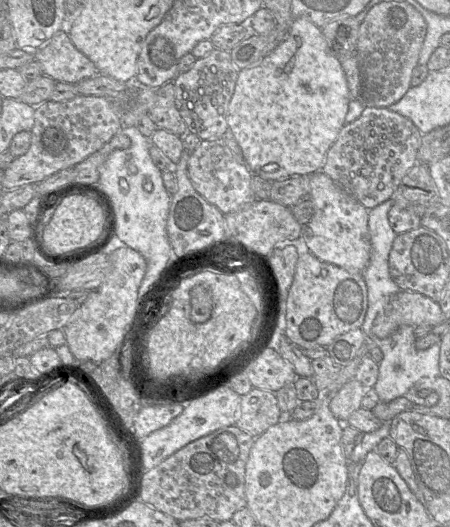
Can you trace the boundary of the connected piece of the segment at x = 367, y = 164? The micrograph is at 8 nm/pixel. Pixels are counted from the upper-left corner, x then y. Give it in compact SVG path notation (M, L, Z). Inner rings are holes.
M366 106L358 119L342 127L337 139L327 152L321 171L370 210L390 199L397 191L402 178L417 164L417 153L422 136L423 134L408 118L389 108Z

